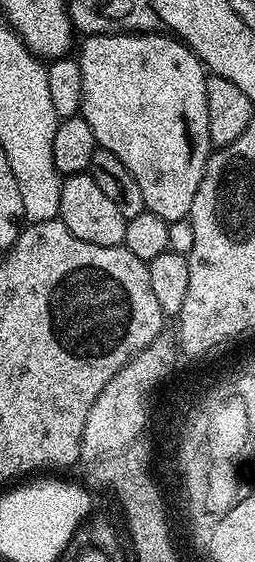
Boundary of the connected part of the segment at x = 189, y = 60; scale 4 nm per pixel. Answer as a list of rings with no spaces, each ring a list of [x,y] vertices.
[[[116,33],[90,35],[83,40],[86,42],[80,56],[84,79],[81,116],[92,127],[99,146],[112,151],[132,171],[146,209],[172,222],[183,220],[189,214],[212,152],[206,98],[208,73],[198,56],[180,40],[170,35],[158,36],[162,35]]]

